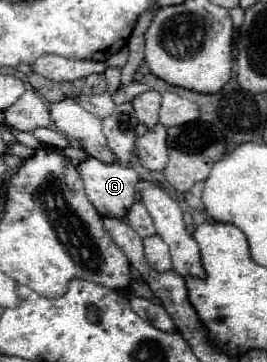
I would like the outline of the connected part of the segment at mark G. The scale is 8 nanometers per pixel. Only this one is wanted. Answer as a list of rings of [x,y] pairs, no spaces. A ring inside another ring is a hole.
[[[87,158],[75,164],[89,202],[103,216],[123,218],[127,208],[135,202],[135,184],[139,174],[131,166],[119,166],[117,162],[101,162],[97,158]]]

